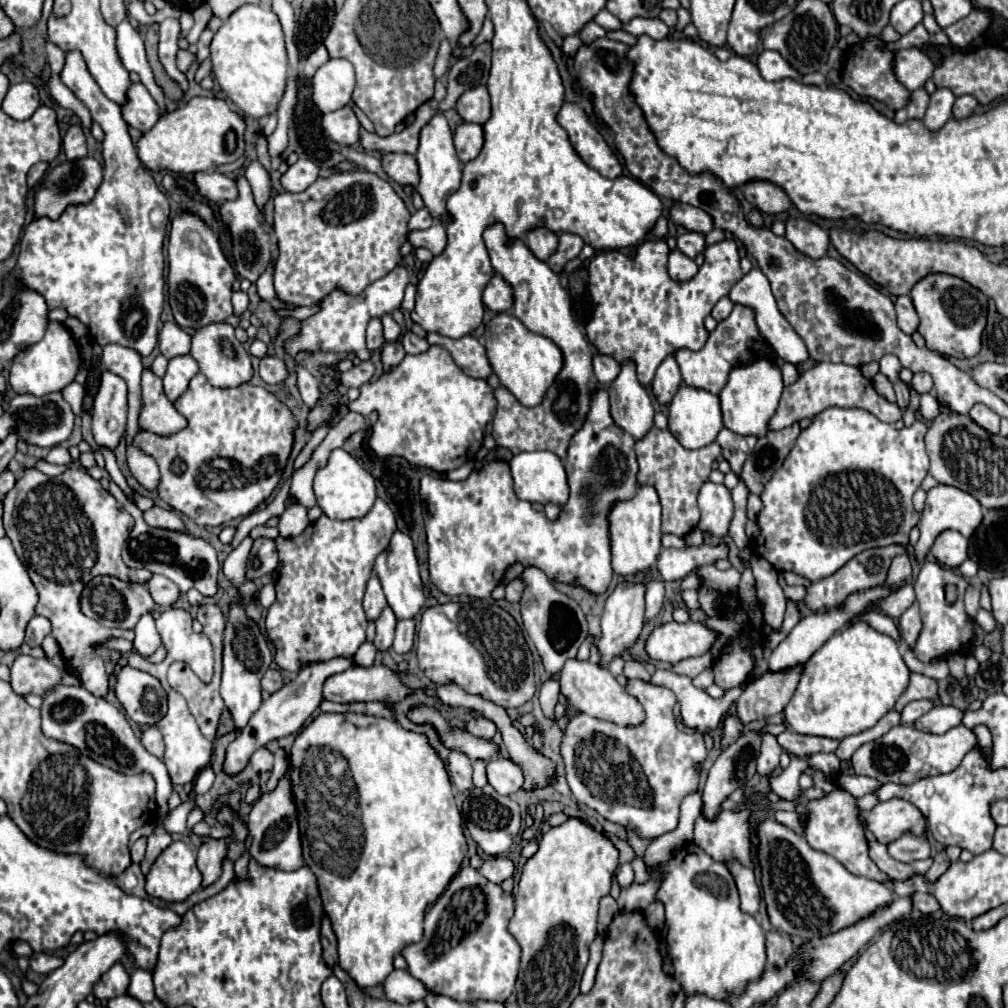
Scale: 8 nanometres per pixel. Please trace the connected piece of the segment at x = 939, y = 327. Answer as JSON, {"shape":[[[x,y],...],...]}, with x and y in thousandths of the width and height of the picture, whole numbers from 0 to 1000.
{"shape":[[[925,271],[907,283],[903,295],[913,313],[911,328],[919,336],[921,346],[950,356],[966,354],[972,348],[972,334],[978,322],[980,305],[980,295],[974,289],[970,289],[968,285],[960,283],[950,275]]]}

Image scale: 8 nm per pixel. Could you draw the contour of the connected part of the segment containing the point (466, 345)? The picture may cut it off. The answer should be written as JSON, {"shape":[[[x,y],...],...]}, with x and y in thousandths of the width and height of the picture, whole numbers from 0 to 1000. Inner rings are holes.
{"shape":[[[425,330],[423,336],[425,336],[427,342],[440,344],[448,352],[450,360],[462,372],[474,374],[474,376],[482,376],[488,370],[486,358],[482,354],[482,346],[472,334],[460,332],[456,336],[446,336],[446,334],[440,334],[440,332],[435,332],[435,330]]]}

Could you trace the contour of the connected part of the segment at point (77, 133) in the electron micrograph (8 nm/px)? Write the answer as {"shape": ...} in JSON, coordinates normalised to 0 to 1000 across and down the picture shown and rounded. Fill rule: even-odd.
{"shape":[[[71,124],[62,140],[62,150],[67,160],[75,160],[85,156],[85,136],[79,124]]]}

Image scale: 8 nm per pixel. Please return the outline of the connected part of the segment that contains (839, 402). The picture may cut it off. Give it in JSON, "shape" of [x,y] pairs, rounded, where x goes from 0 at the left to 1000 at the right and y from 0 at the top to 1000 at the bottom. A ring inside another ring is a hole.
{"shape":[[[810,360],[808,364],[804,364],[802,368],[798,368],[794,372],[794,376],[786,382],[782,382],[776,390],[774,402],[768,410],[768,414],[762,420],[764,428],[774,428],[778,424],[784,424],[796,416],[806,416],[812,410],[815,410],[821,404],[851,404],[851,406],[859,406],[865,412],[869,412],[873,418],[877,420],[889,420],[891,416],[895,416],[895,408],[891,406],[889,400],[883,400],[881,396],[873,394],[869,390],[869,386],[865,384],[865,378],[859,376],[851,364],[843,364],[837,360]]]}

